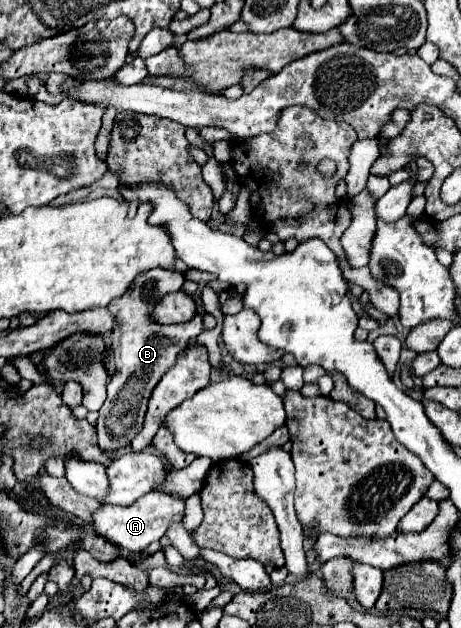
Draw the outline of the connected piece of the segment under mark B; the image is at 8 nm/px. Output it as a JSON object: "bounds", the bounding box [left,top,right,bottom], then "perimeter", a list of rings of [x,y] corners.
{"bounds":[97,268,203,454],"perimeter":[[[153,268],[145,274],[141,274],[131,288],[119,296],[113,298],[107,310],[115,318],[115,328],[111,330],[111,350],[115,354],[115,374],[111,376],[107,384],[107,400],[103,402],[97,418],[97,440],[99,448],[105,454],[117,454],[129,448],[133,436],[143,426],[147,400],[161,380],[161,376],[175,364],[181,350],[187,348],[191,340],[195,340],[203,330],[203,318],[195,316],[187,324],[157,324],[151,318],[151,312],[155,304],[167,294],[181,290],[185,278],[177,270],[165,270],[165,268]]]}

